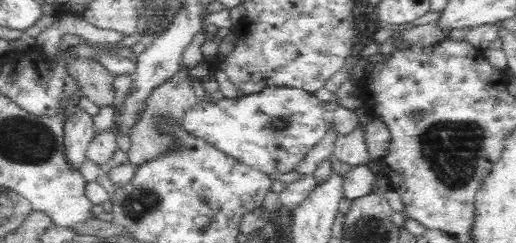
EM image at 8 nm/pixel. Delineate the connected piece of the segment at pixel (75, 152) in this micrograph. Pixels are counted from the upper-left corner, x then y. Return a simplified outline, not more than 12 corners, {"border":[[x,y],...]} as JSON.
{"border":[[80,107],[64,123],[69,163],[80,169],[94,137],[92,115]]}

